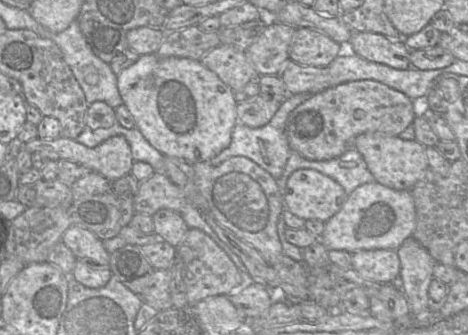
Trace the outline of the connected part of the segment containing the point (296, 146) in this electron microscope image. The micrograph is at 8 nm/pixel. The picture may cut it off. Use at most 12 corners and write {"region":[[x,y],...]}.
{"region":[[376,80],[310,95],[288,116],[293,151],[339,158],[366,132],[398,136],[421,116]]}

